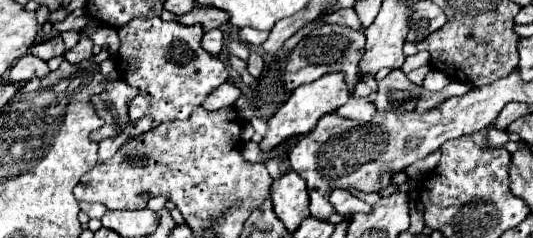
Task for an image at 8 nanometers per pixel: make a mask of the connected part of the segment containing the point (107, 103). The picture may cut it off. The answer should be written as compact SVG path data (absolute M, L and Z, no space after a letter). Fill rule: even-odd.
M116 79L116 81L108 83L108 89L104 93L100 93L92 99L98 115L106 121L102 125L102 129L94 131L92 139L102 141L104 137L112 137L112 135L118 135L120 131L124 131L128 127L128 103L138 93L140 91L136 91L136 87L130 87L128 83Z

